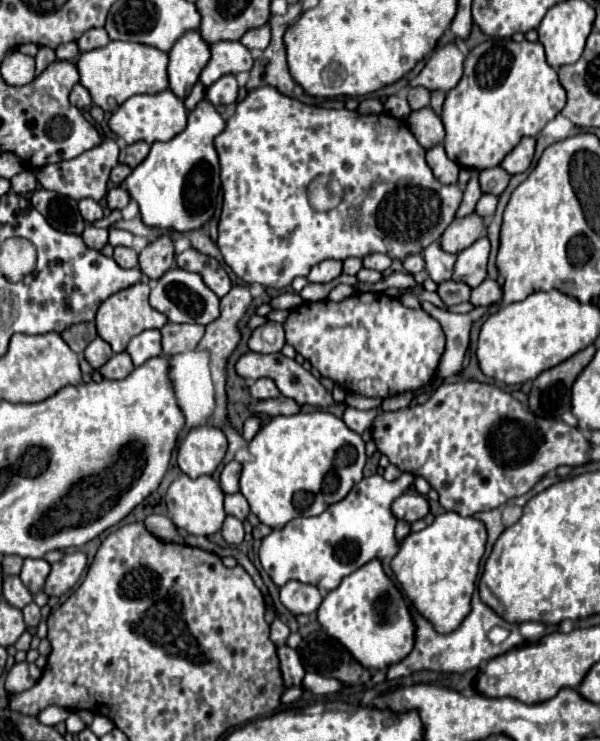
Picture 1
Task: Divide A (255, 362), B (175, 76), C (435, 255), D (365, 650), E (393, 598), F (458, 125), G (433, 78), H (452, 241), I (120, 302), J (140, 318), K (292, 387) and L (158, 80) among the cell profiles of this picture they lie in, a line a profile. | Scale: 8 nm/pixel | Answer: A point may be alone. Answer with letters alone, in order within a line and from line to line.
A K
B
C
D E
F
G
H
I J
L

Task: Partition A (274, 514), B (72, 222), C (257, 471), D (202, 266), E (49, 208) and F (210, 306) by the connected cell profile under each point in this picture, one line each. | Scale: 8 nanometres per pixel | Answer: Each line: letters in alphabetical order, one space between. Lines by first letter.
A C
B E
D
F

